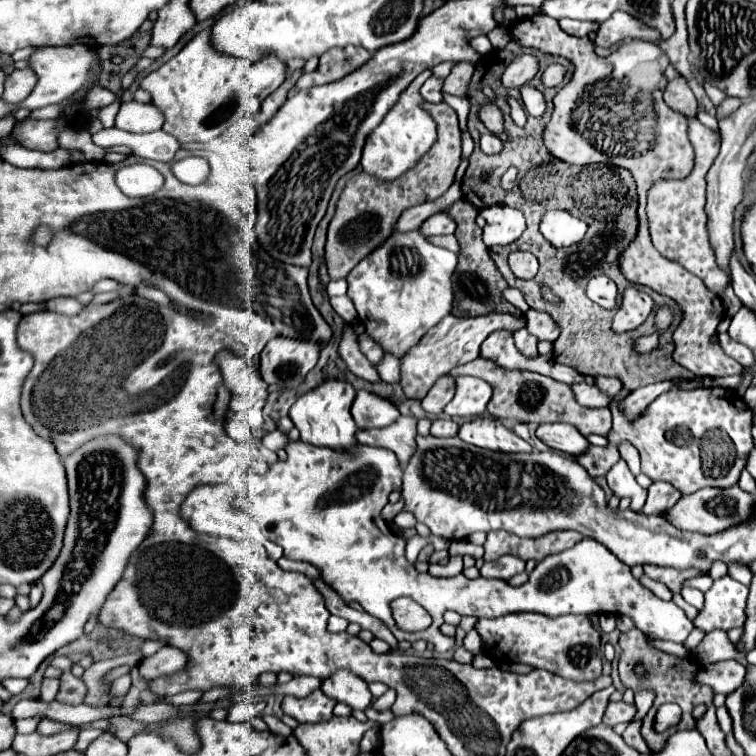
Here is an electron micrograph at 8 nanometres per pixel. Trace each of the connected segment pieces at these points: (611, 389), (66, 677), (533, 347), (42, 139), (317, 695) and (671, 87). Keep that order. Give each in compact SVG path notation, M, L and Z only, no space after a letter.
M600 376L595 378L595 384L600 388L603 389L603 391L607 391L607 394L611 399L617 395L617 391L623 387L615 377L605 377Z
M65 671L60 678L60 688L56 699L65 704L79 705L83 703L86 692L83 681L76 678L71 671Z
M521 329L521 331L517 331L517 335L513 335L515 337L515 345L527 355L535 355L535 351L537 351L537 337L533 337L533 335L529 335L529 331L527 329Z
M21 121L19 127L13 129L13 137L29 149L55 151L59 147L55 125L55 121Z
M315 689L311 695L301 699L287 695L281 707L285 715L295 717L299 723L319 723L333 717L335 699L327 699L327 695L323 695L321 689Z
M677 77L677 79L669 81L669 85L665 89L665 101L675 111L685 113L689 119L693 115L697 115L697 99L695 99L691 87L687 85L685 77Z

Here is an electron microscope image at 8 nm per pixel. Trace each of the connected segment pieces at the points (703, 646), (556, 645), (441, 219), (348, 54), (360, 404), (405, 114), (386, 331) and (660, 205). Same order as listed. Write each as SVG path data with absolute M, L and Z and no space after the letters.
M711 631L705 635L705 639L699 643L699 647L693 649L693 655L697 655L701 665L709 665L715 661L725 661L725 659L735 659L746 668L750 667L745 657L737 655L739 651L733 649L735 645L727 639L727 633L723 631Z
M511 613L497 619L477 619L475 629L483 639L485 655L497 663L527 663L573 681L593 681L601 675L601 635L589 615L547 617L539 613Z
M433 215L431 219L427 219L423 225L421 225L421 233L427 237L427 235L447 235L447 233L453 233L455 231L455 221L449 217L449 215Z
M347 45L347 47L329 49L327 53L321 55L317 69L301 75L295 83L295 87L297 89L309 89L315 85L333 83L337 79L343 79L351 71L357 71L367 59L369 59L369 51L363 47Z
M359 390L357 393L351 413L359 429L387 427L395 423L395 419L401 415L399 409L391 401L365 390Z
M423 71L415 77L415 81L401 93L399 101L395 103L395 107L385 115L383 123L367 137L365 147L363 147L363 157L361 157L361 169L363 173L381 179L381 181L391 181L399 175L403 175L405 171L409 171L411 167L415 167L419 163L419 159L433 147L435 139L437 139L437 127L435 121L431 119L431 115L423 109L425 99L421 97L419 89L421 85L429 79L431 71Z
M419 231L397 233L353 267L347 275L347 297L353 301L365 325L365 333L377 341L385 353L401 359L413 343L419 343L431 327L451 313L451 275L455 267L457 255L431 245Z
M691 119L689 139L695 145L695 167L691 175L687 175L687 179L681 179L681 181L661 179L661 181L655 181L653 187L649 189L647 217L649 217L651 239L659 253L663 253L667 259L675 263L681 263L687 271L695 273L715 295L723 295L723 291L727 289L729 277L715 261L715 251L709 243L707 215L705 215L705 201L707 201L705 175L711 163L715 161L715 155L719 153L719 133L701 125L699 119Z

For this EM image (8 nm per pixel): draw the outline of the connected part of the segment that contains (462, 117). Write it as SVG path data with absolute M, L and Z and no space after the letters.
M442 93L443 100L450 107L452 107L457 113L459 120L459 128L461 130L467 130L467 118L470 110L470 103L467 97L457 97Z

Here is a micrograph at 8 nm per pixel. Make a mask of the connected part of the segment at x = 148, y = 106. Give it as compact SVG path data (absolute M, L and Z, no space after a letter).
M139 101L121 103L115 121L117 129L129 133L149 133L161 129L161 125L163 125L163 113L153 103L139 103Z

